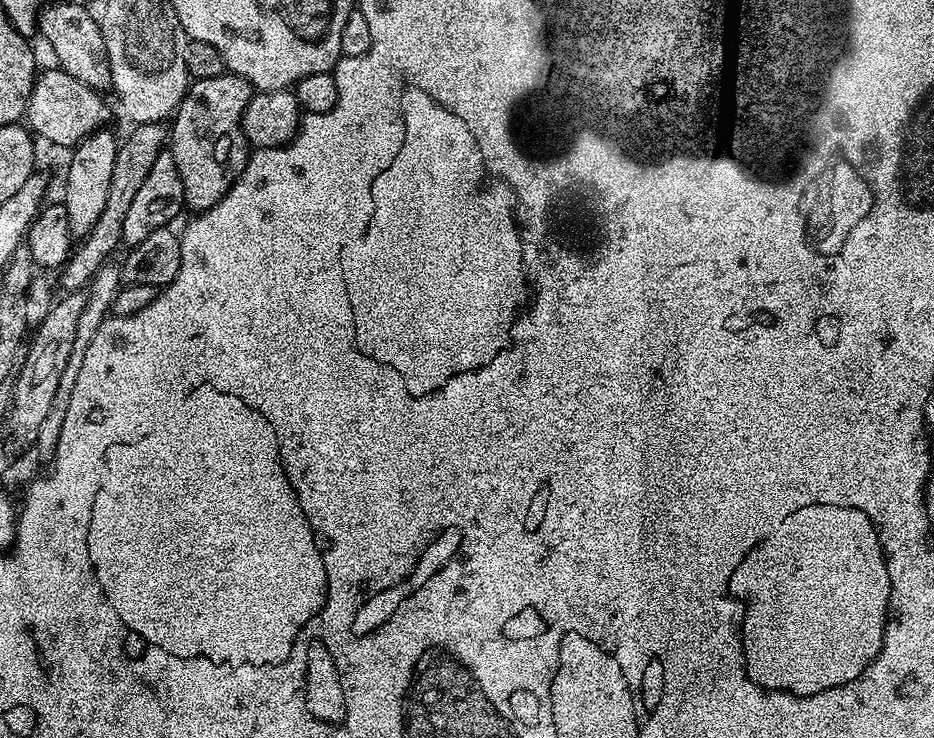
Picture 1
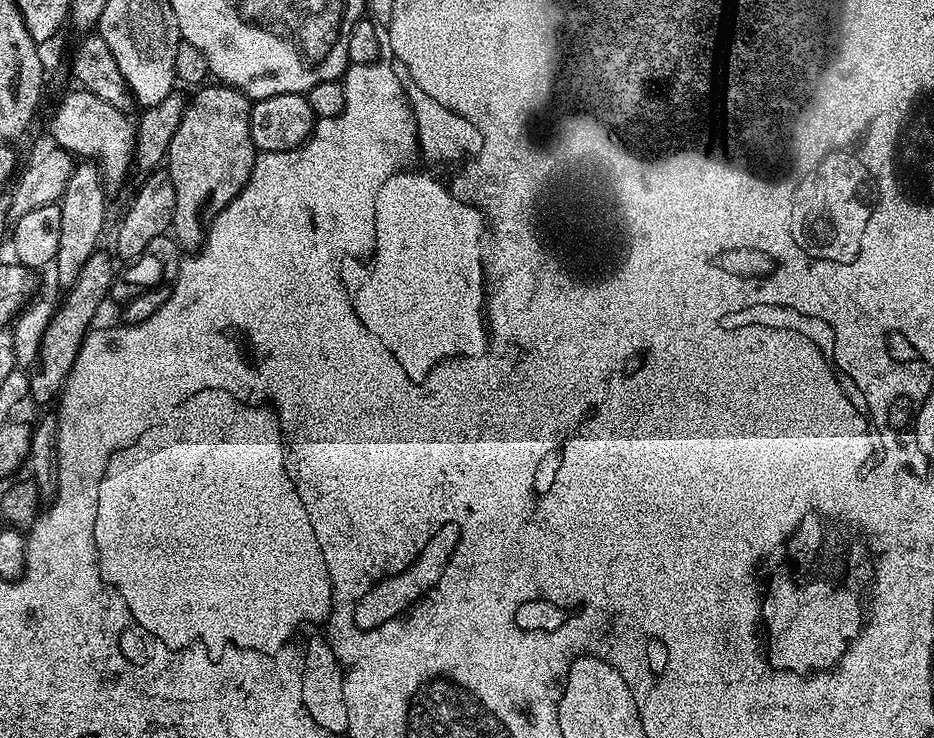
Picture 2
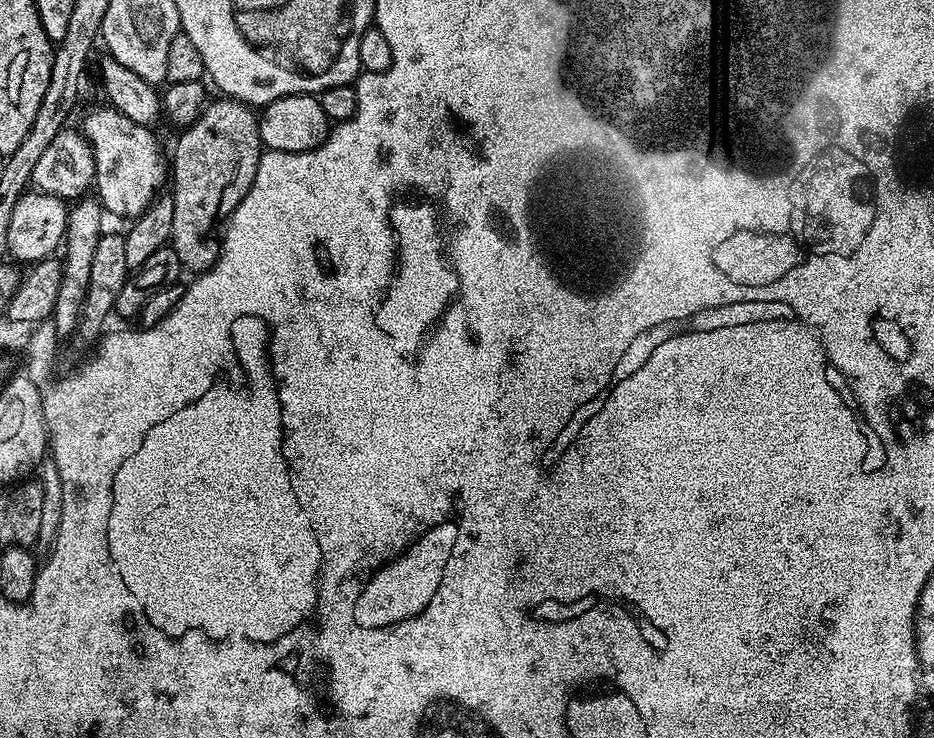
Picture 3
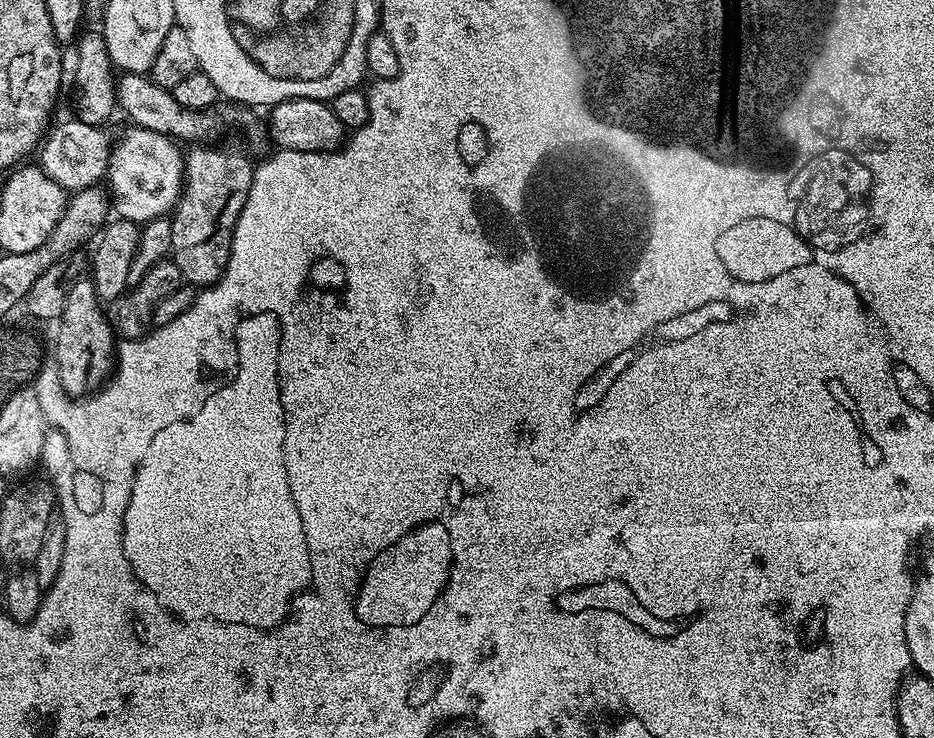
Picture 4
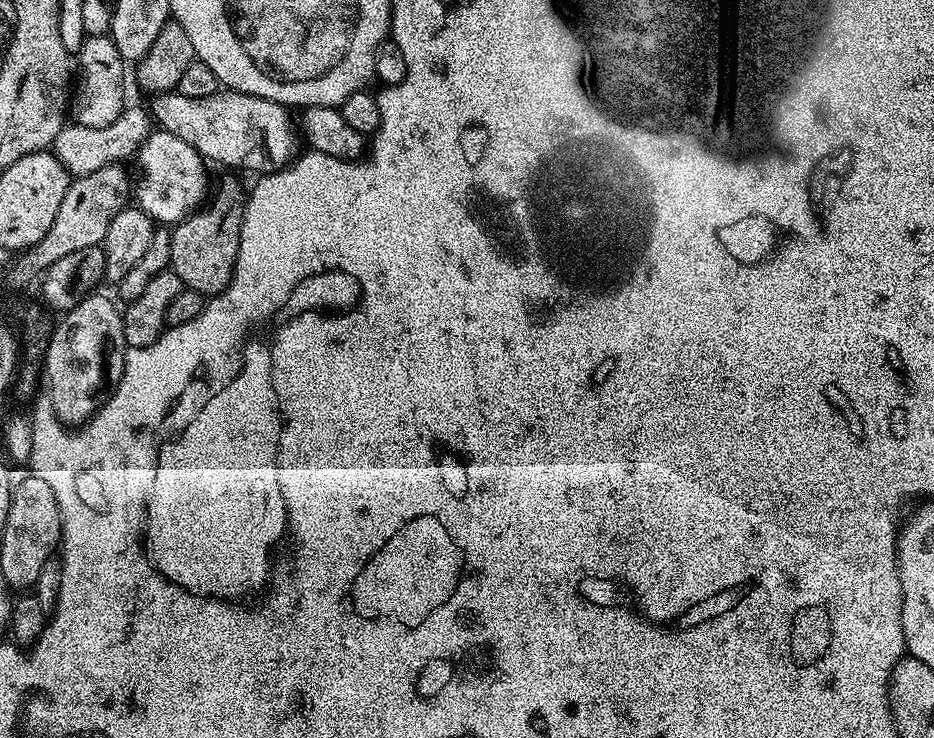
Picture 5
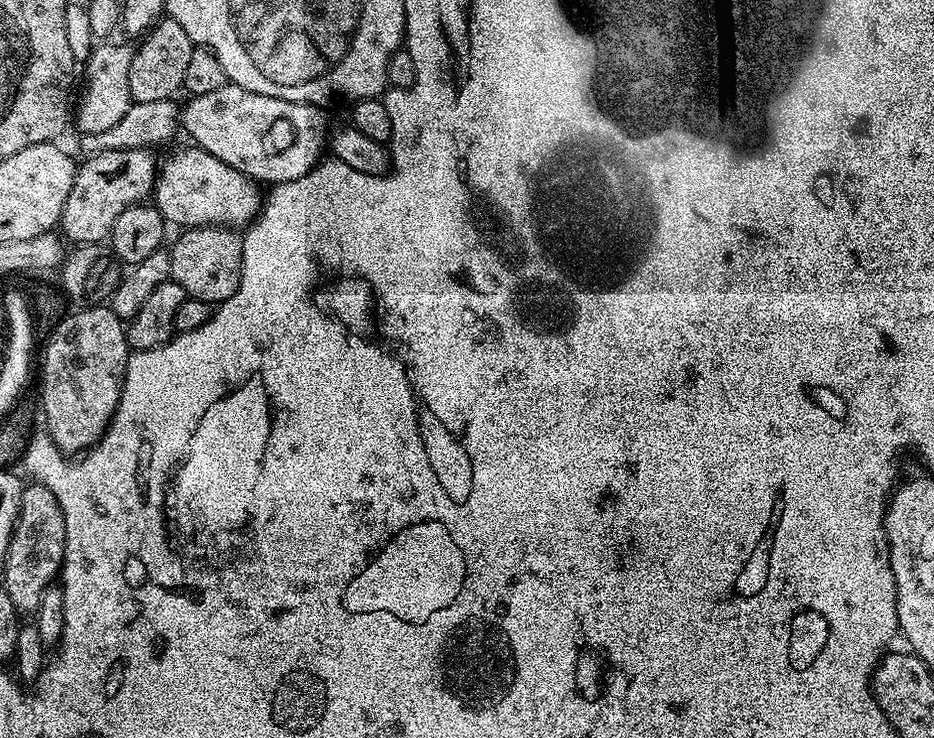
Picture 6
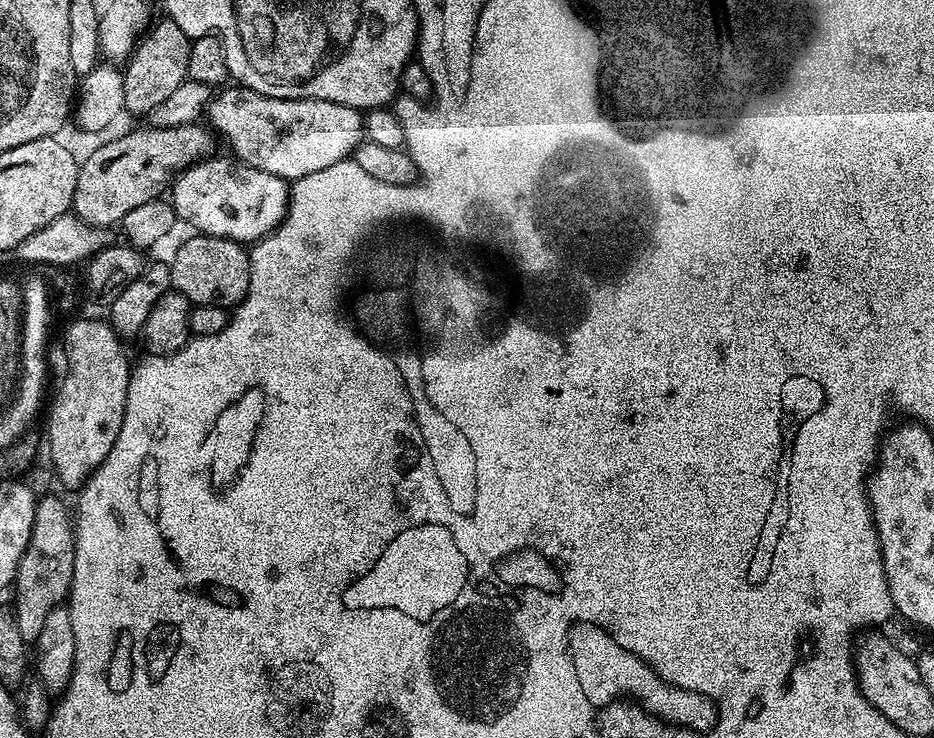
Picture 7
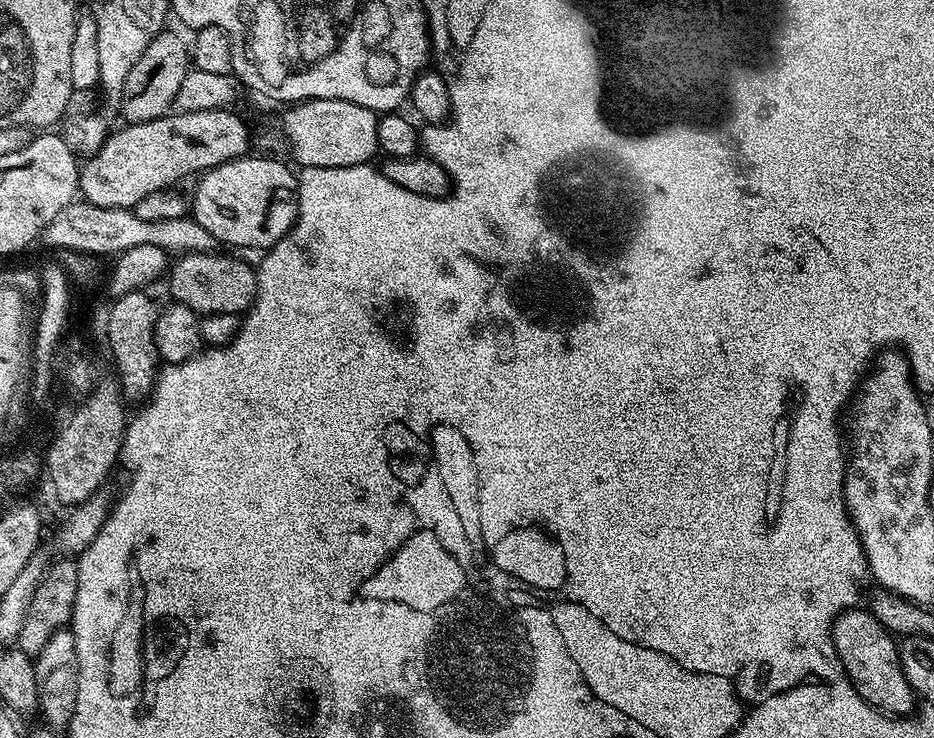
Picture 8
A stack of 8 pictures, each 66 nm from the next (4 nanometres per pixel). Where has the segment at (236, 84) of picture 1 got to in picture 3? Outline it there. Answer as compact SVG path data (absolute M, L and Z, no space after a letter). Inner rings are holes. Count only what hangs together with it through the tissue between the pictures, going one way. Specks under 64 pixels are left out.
M219 99L205 103L195 122L181 131L184 133L177 138L172 156L170 152L170 195L174 202L170 247L178 254L185 273L199 274L212 267L220 254L218 225L246 198L254 174L258 174L262 145L257 113L239 100Z

